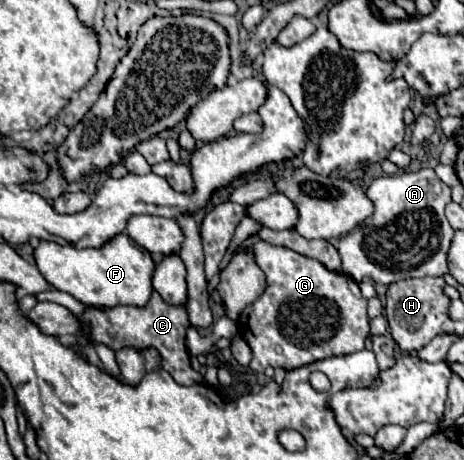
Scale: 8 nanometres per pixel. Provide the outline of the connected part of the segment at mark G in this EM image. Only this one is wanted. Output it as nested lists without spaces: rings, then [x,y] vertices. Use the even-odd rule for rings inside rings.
[[[264,241],[254,245],[254,255],[256,263],[266,273],[268,287],[238,319],[240,333],[254,353],[248,365],[254,373],[262,373],[268,365],[290,371],[326,357],[356,353],[364,349],[366,337],[372,339],[380,371],[386,371],[396,363],[394,339],[390,335],[370,335],[366,299],[352,277],[328,271],[310,257]]]

